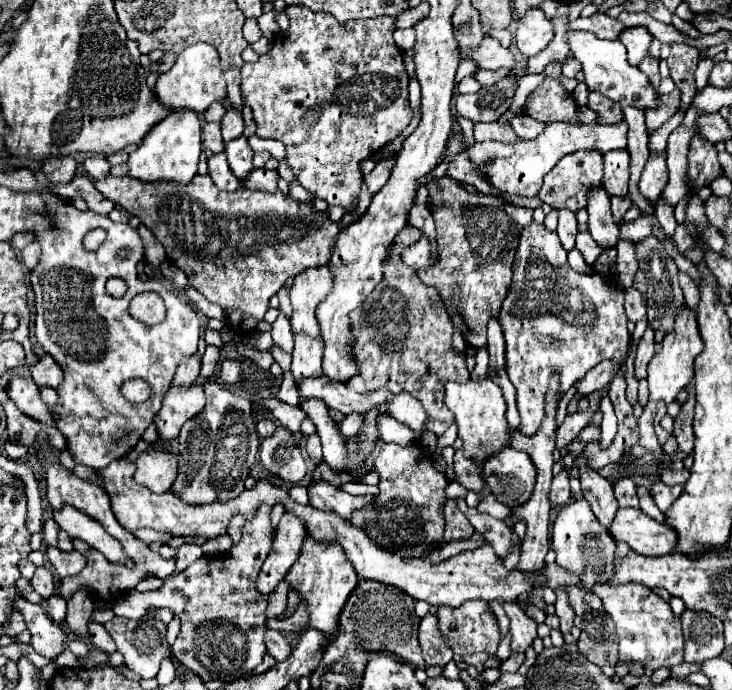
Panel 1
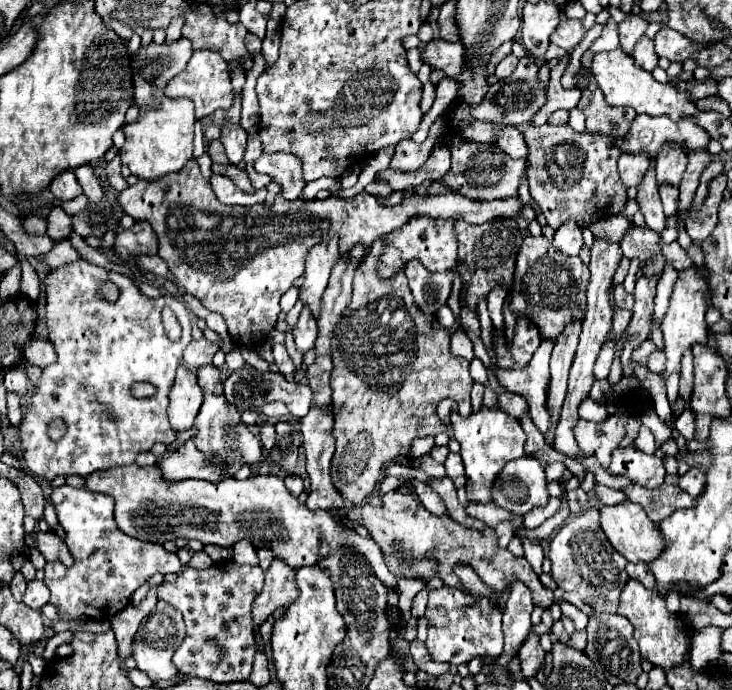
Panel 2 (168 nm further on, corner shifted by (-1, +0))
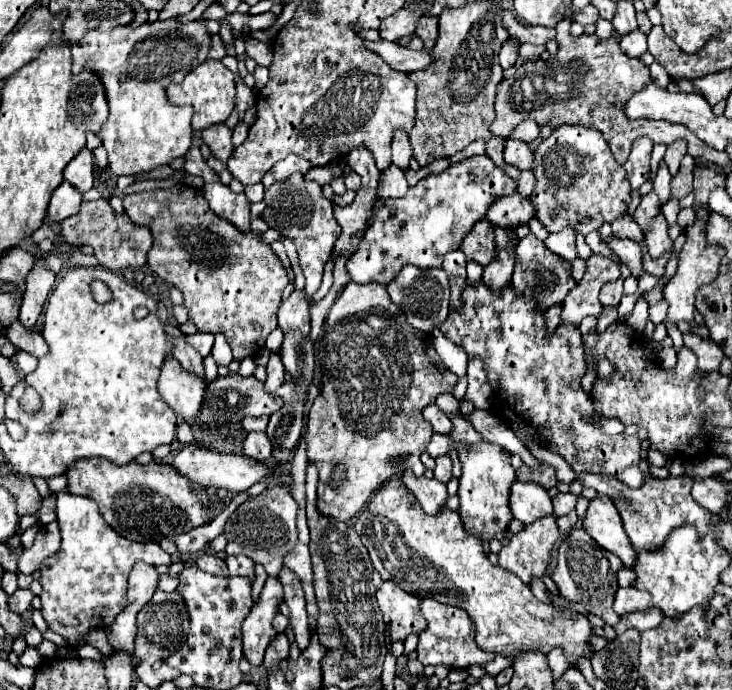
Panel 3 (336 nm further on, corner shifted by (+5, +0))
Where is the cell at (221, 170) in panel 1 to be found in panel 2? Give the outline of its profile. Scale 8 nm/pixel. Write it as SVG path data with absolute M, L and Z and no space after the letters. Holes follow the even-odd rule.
M213 174L211 176L211 188L215 192L215 196L223 202L223 204L239 204L239 206L251 206L255 202L263 202L267 188L264 187L257 190L255 194L245 194L243 190L239 190L227 176L223 174Z

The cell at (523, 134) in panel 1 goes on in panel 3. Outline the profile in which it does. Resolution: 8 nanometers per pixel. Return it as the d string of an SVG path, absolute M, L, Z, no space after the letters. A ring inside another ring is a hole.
M561 126L553 130L535 152L533 174L537 178L531 194L533 204L537 208L537 218L549 232L561 232L565 226L571 226L575 232L589 234L603 224L611 224L625 216L631 204L627 174L613 158L601 132L593 128Z

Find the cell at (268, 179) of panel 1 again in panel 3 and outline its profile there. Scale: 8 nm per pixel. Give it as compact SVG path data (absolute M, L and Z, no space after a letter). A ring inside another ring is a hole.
M191 146L189 154L185 154L183 158L185 158L185 164L183 164L185 172L189 172L193 176L201 176L205 182L217 182L219 180L219 176L203 160L203 156L201 156L201 152L199 152L197 146Z

